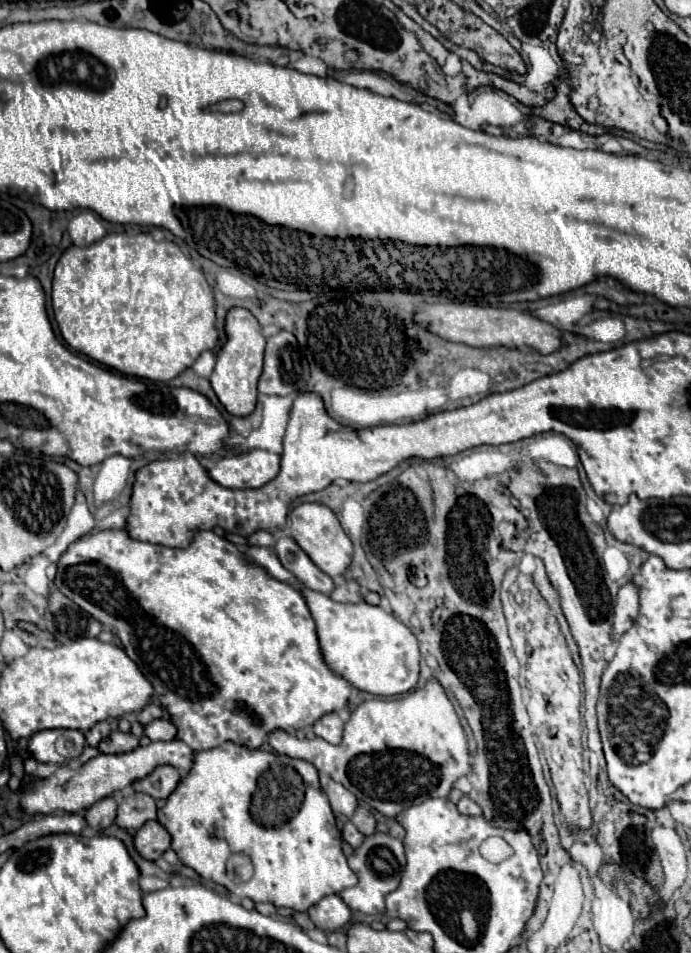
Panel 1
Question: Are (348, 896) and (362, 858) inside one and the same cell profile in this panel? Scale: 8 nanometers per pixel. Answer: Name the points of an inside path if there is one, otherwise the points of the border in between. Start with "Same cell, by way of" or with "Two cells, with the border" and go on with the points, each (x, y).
Same cell, by way of (368, 897)

